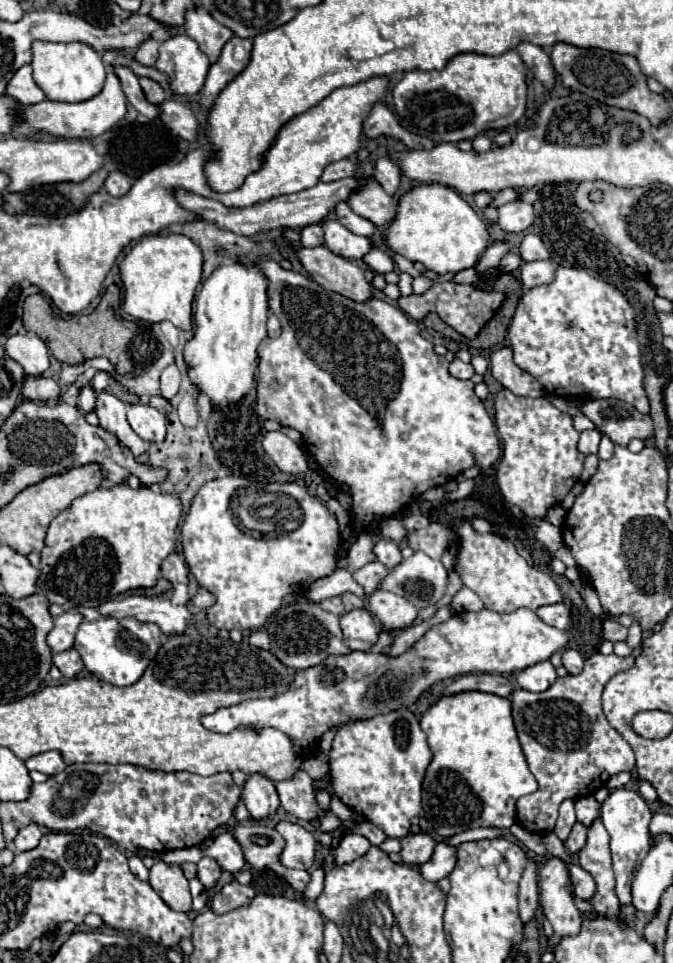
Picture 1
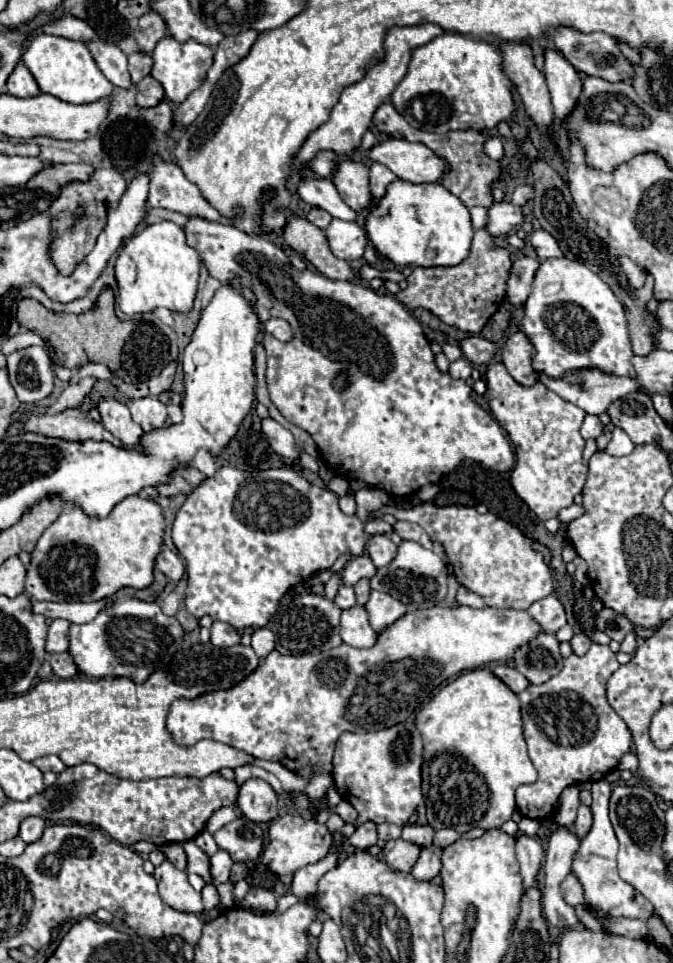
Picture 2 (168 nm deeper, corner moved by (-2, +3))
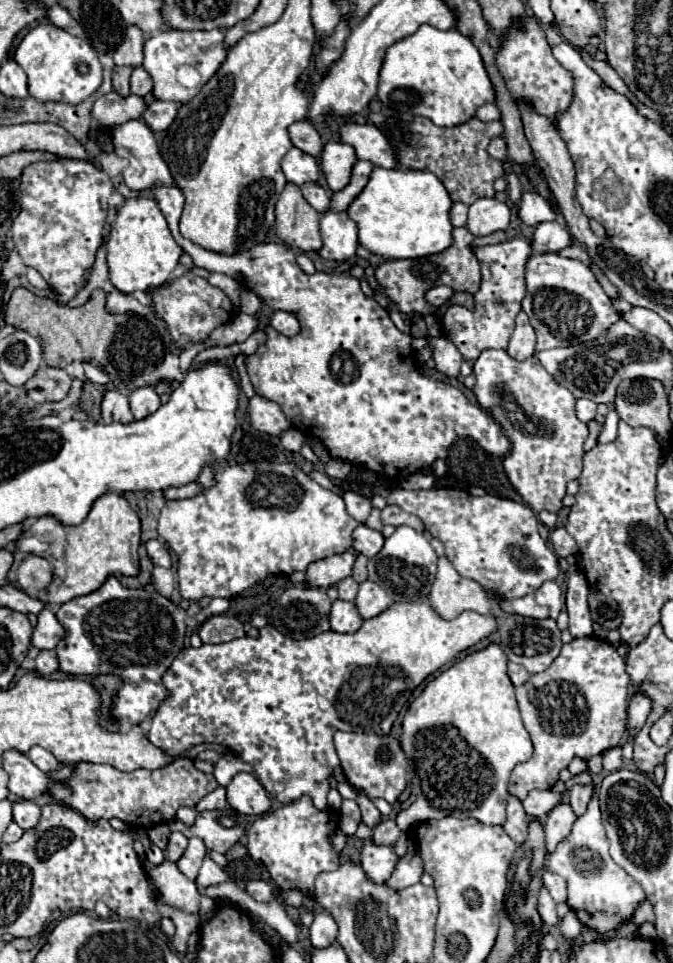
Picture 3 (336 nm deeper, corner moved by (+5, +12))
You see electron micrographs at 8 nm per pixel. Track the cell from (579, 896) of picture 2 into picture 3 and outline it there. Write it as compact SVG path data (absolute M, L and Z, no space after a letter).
M543 872L543 886L549 890L555 904L561 904L567 900L567 886L561 876L557 876L553 872Z

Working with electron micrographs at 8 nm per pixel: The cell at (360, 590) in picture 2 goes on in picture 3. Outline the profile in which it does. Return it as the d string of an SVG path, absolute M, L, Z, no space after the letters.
M361 554L357 556L355 566L353 566L353 578L355 578L359 584L367 580L367 558L361 556Z

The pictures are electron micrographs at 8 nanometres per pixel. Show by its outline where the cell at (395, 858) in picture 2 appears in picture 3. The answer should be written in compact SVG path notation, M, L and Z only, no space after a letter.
M365 842L359 864L371 882L383 884L393 872L397 856L389 846L373 846L373 842Z

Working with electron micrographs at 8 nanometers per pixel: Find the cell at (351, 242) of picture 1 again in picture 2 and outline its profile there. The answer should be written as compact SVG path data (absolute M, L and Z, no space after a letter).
M332 219L332 223L326 229L326 237L328 237L332 253L346 261L360 259L368 243L364 227L352 221L342 221L342 219Z

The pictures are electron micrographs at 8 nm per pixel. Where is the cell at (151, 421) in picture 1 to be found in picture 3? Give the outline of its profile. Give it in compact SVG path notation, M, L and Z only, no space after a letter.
M141 386L129 394L129 404L131 404L131 412L135 420L141 420L153 414L161 406L161 400L159 400L159 394L151 386Z

